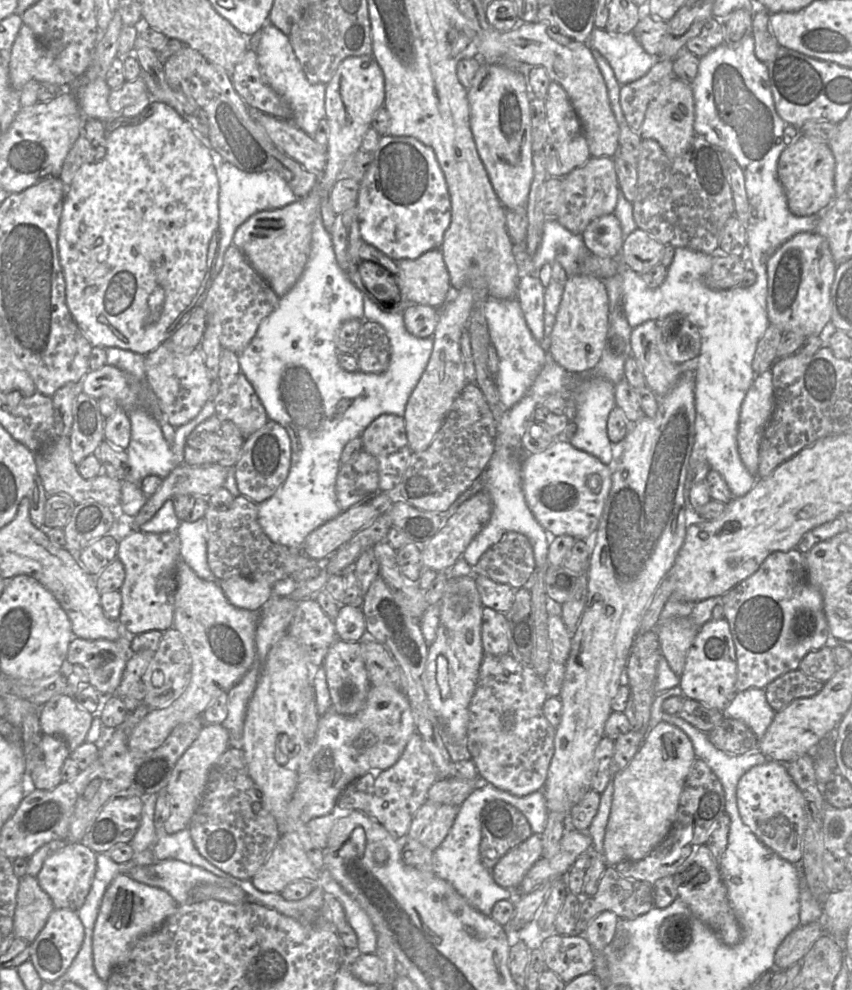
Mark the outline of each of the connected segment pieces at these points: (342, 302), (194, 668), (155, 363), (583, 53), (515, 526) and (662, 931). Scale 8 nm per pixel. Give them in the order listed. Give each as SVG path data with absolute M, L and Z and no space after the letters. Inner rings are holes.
M319 208L319 214L315 218L312 226L311 250L303 274L293 288L279 299L278 305L274 311L261 321L256 334L249 345L238 354L241 373L253 386L263 407L265 408L269 420L273 420L284 427L291 441L291 465L286 480L270 498L258 504L258 522L264 533L272 542L302 552L302 545L307 535L327 521L337 517L342 512L337 503L335 484L339 469L341 467L340 458L344 447L350 440L356 437L361 437L364 430L380 415L395 414L404 417L408 399L428 364L432 350L433 338L417 338L410 334L405 327L403 313L385 313L381 311L353 285L347 275L347 272L344 272L337 263L332 237L323 225ZM350 319L377 322L385 329L390 340L390 362L385 372L380 374L365 373L359 370L356 372L347 372L339 365L339 352L336 348L336 336L341 325Z
M181 559L177 563L176 579L173 627L181 634L190 653L191 677L178 699L166 708L150 710L133 728L128 747L134 752L148 753L157 749L176 726L200 717L219 695L233 688L256 657L259 611L233 606L225 597L219 581L201 579Z
M167 340L145 356L145 373L145 384L158 402L162 421L175 428L195 418L210 399L213 381L208 376L199 348L183 350Z
M539 22L520 23L506 32L496 29L487 32L490 38L503 45L503 53L507 56L528 66L544 67L550 80L565 90L582 125L591 157L615 156L619 150L619 125L610 106L603 76L587 43L561 45L547 34L545 26Z
M500 417L496 428L495 450L485 469L485 490L489 493L493 510L491 518L483 529L471 541L462 557L473 568L481 556L494 544L496 544L507 532L518 532L530 540L537 568L547 568L548 548L552 540L550 535L537 521L526 503L521 478L521 439L526 428L510 422L509 419Z
M683 915L666 918L658 929L658 943L667 951L679 953L692 940L690 920Z

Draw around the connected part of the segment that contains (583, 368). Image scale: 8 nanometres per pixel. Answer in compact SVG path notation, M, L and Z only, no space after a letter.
M589 274L568 277L549 339L550 357L570 374L588 374L607 346L609 297L603 280Z

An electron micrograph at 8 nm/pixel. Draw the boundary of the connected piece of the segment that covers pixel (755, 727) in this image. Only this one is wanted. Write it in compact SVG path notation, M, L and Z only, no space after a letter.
M749 688L737 692L722 711L723 718L737 719L745 723L760 740L771 724L775 711L766 699L762 688Z

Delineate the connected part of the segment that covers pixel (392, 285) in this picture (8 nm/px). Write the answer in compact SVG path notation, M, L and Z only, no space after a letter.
M373 261L359 265L359 273L367 290L380 301L394 303L399 300L399 287L387 271Z

